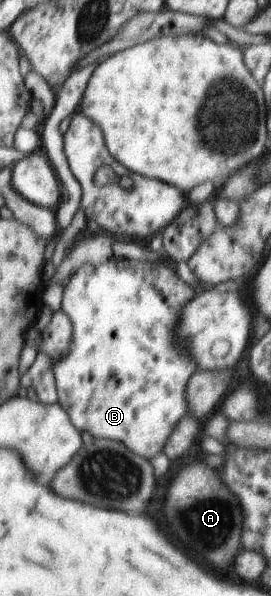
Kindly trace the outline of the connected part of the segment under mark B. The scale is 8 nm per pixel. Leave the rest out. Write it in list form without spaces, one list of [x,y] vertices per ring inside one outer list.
[[[113,257],[105,264],[85,264],[79,272],[75,272],[71,279],[66,284],[63,309],[73,319],[75,325],[75,334],[73,334],[73,346],[69,348],[69,354],[65,354],[63,358],[59,358],[54,363],[54,370],[56,372],[56,379],[58,380],[58,389],[60,392],[60,403],[63,408],[69,412],[75,426],[80,431],[89,432],[95,438],[107,438],[107,440],[117,440],[123,442],[125,446],[129,446],[135,454],[143,456],[150,461],[158,457],[166,450],[173,432],[177,430],[179,422],[183,420],[189,412],[189,398],[187,398],[187,386],[189,380],[195,376],[199,364],[197,360],[191,356],[191,352],[187,348],[181,346],[181,336],[179,336],[179,326],[181,326],[181,312],[187,306],[187,302],[192,302],[197,296],[197,288],[187,284],[181,276],[177,273],[177,269],[173,262],[149,260],[131,260],[130,258],[119,259]]]

